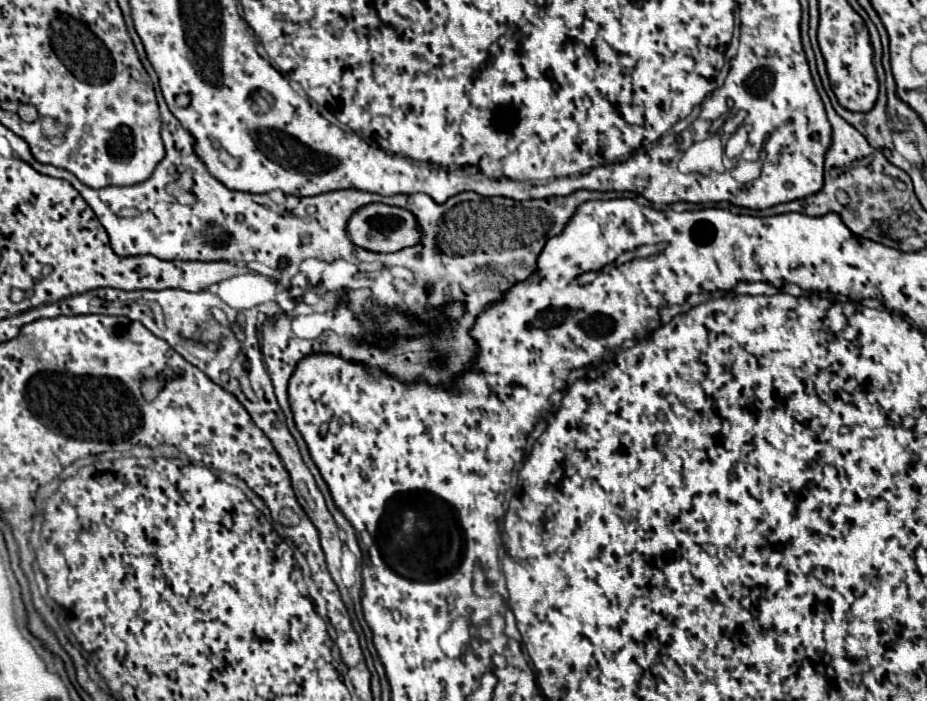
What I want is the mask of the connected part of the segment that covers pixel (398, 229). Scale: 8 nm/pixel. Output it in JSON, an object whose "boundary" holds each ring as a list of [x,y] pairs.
{"boundary":[[[371,203],[371,205],[359,209],[349,219],[347,233],[357,247],[363,247],[363,249],[369,249],[375,253],[401,251],[405,247],[417,245],[423,237],[421,227],[417,225],[417,217],[413,217],[413,213],[409,213],[403,207],[391,207],[391,205],[383,205],[383,203]]]}

